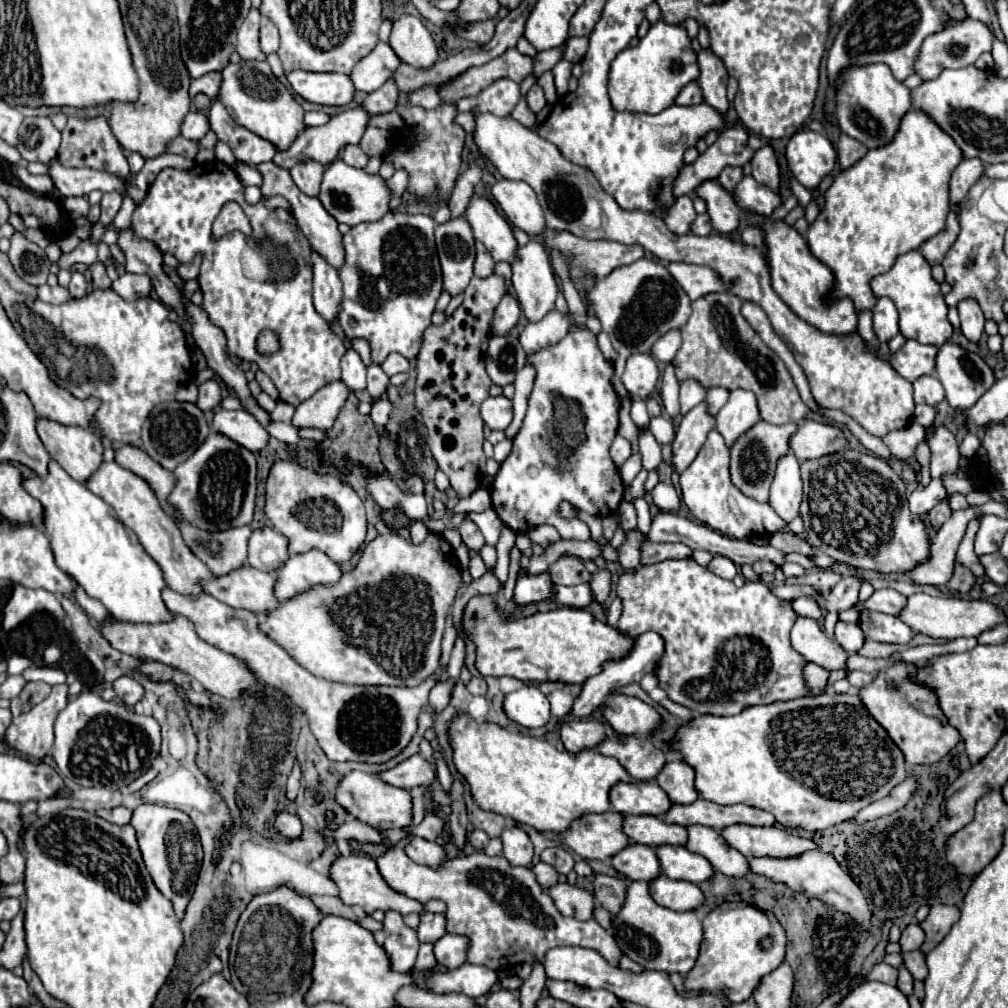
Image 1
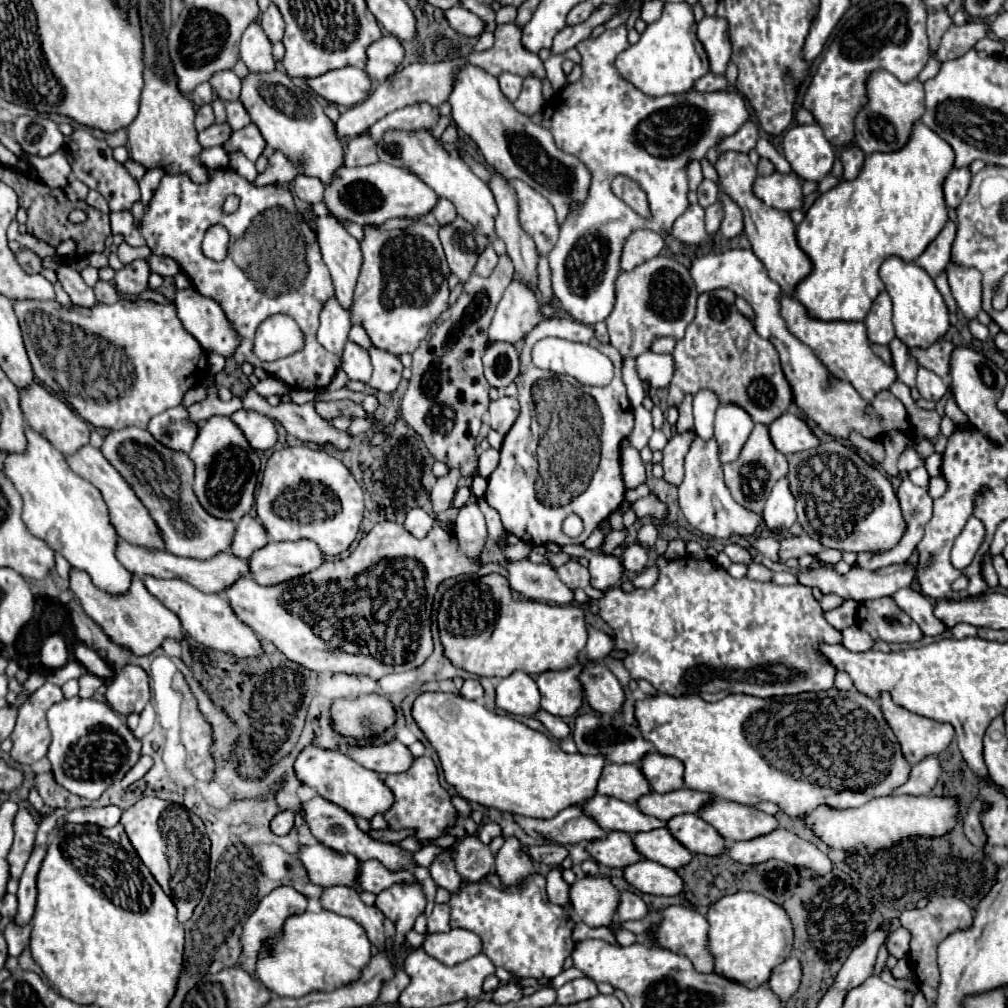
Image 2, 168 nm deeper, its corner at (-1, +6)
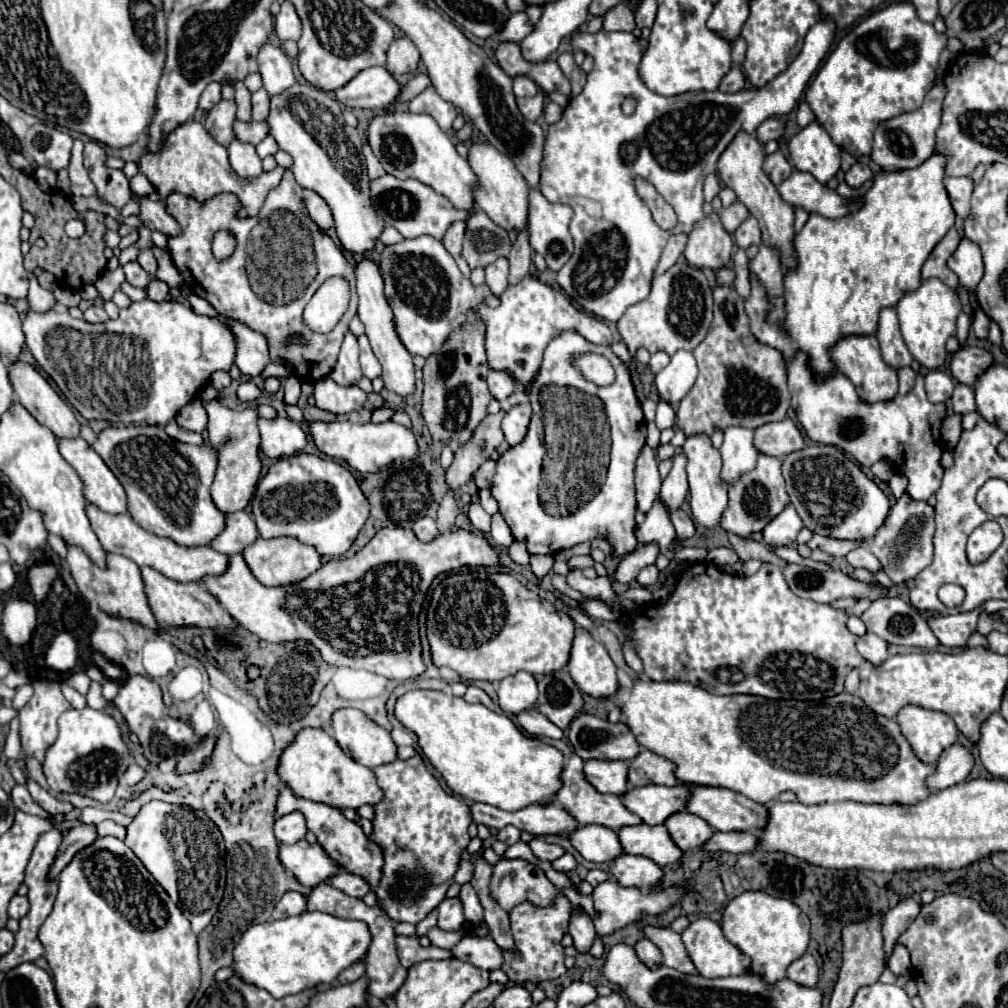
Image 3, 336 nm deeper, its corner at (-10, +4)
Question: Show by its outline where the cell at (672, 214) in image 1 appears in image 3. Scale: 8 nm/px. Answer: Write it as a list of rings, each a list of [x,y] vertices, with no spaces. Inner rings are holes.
[[[713,212],[699,220],[687,234],[687,246],[683,256],[691,266],[719,270],[729,262],[731,248],[733,240],[723,230],[719,216]]]

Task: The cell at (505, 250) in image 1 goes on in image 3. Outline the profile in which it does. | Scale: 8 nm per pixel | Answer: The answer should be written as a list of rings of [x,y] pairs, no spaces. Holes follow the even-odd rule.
[[[411,112],[379,114],[369,122],[369,144],[385,172],[401,180],[415,178],[431,186],[437,194],[449,198],[457,210],[471,212],[475,208],[475,186],[479,186],[479,178],[475,178],[469,162],[457,154],[451,138],[431,116]]]

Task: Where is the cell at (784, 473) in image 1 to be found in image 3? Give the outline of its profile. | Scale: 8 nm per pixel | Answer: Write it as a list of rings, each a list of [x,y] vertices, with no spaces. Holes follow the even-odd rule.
[[[787,504],[787,510],[777,514],[765,528],[763,528],[763,540],[767,544],[775,546],[789,546],[795,542],[799,530],[803,528],[801,518],[797,516],[793,504]]]

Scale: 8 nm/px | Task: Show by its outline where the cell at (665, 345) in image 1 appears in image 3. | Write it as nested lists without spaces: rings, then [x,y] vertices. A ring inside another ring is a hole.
[[[655,352],[653,356],[651,356],[651,362],[649,362],[649,368],[657,374],[661,368],[665,368],[667,366],[667,362],[669,362],[669,354],[667,352]]]

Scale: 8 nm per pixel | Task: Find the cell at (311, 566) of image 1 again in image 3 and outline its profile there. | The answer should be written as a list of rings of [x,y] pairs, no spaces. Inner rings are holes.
[[[257,538],[255,544],[243,550],[243,558],[249,564],[253,576],[265,586],[295,584],[321,568],[319,552],[309,544],[301,544],[297,538],[273,538],[273,540]]]

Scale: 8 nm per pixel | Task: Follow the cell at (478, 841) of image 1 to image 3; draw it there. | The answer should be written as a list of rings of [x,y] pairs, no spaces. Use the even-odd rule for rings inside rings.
[[[505,826],[503,830],[499,830],[497,840],[501,840],[501,842],[505,842],[505,844],[511,846],[511,844],[519,842],[519,834],[521,834],[519,828],[515,828],[515,826]]]

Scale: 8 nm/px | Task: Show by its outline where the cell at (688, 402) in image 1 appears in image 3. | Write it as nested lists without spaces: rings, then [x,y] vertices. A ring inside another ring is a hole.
[[[695,434],[687,438],[683,444],[683,452],[687,454],[687,476],[689,476],[689,494],[691,494],[691,512],[693,520],[701,524],[703,528],[715,528],[719,526],[719,518],[723,510],[727,510],[729,502],[729,488],[727,482],[721,480],[721,454],[717,448],[713,448],[711,438],[707,434]]]

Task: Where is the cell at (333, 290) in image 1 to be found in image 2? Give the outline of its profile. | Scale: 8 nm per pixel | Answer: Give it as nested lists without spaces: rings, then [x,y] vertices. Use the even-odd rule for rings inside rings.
[[[336,298],[328,300],[320,314],[320,328],[318,328],[318,342],[338,358],[342,358],[342,350],[348,342],[350,332],[350,312],[346,312]]]

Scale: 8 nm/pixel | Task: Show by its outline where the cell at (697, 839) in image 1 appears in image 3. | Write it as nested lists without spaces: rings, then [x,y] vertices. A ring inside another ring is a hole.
[[[677,812],[665,820],[665,826],[673,838],[673,842],[683,850],[699,850],[715,830],[699,816],[691,812]]]

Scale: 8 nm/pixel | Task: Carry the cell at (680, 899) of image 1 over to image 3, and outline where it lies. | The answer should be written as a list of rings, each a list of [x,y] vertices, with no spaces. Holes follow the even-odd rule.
[[[623,854],[611,862],[611,874],[617,878],[621,886],[633,886],[641,890],[657,888],[663,880],[661,866],[655,866],[649,858],[639,858],[631,854]]]

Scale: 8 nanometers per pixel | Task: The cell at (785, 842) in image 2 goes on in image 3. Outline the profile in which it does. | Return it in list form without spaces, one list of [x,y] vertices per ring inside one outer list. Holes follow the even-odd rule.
[[[715,832],[713,838],[703,846],[703,850],[745,854],[745,852],[755,852],[757,846],[759,846],[759,836],[753,832]]]

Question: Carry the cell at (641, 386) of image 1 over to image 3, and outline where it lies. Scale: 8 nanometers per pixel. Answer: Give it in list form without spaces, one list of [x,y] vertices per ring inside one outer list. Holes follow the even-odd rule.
[[[679,350],[671,356],[671,362],[659,374],[655,374],[655,386],[659,390],[661,400],[677,404],[695,384],[695,378],[697,364],[693,354],[687,350]]]

